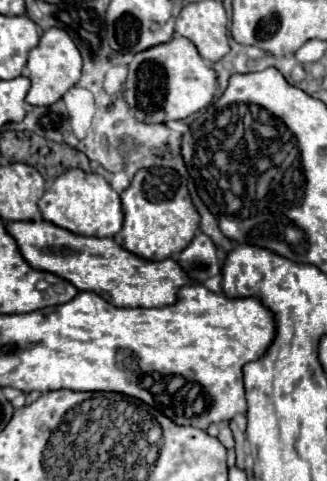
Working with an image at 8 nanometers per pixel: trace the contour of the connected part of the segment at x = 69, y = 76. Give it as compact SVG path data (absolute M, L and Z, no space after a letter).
M60 28L46 30L40 38L40 44L36 48L32 48L28 54L28 72L30 72L28 78L30 78L32 86L26 94L26 102L32 106L54 104L72 86L76 86L76 82L80 80L80 70L82 70L82 58L80 58L76 44L72 42L72 38L66 32L62 32Z

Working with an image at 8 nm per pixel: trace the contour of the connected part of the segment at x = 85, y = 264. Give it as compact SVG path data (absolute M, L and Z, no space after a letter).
M6 222L6 232L14 238L22 258L42 272L62 276L72 282L78 290L88 290L100 294L106 302L118 308L160 308L174 304L178 288L188 284L182 276L182 268L172 258L152 262L138 258L118 246L114 238L98 236L78 236L70 230L64 230L52 222Z

